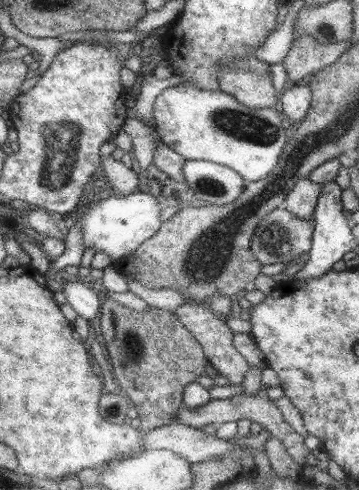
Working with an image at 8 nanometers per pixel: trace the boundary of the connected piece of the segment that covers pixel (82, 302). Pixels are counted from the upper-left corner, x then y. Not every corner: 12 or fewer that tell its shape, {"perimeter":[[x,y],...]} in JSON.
{"perimeter":[[77,281],[62,284],[75,317],[93,325],[99,304],[92,289]]}

